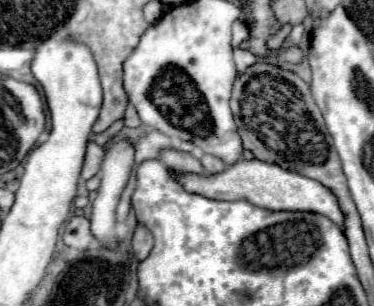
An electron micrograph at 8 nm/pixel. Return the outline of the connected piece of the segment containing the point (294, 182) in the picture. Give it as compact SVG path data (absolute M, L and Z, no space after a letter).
M239 160L235 162L235 166L227 166L223 172L215 174L215 176L209 176L209 174L173 174L187 192L195 192L195 194L201 194L201 196L207 196L207 198L213 198L213 200L249 200L251 204L259 206L259 208L265 208L265 210L289 210L289 212L317 212L317 214L323 214L327 216L329 220L333 220L341 230L345 230L345 222L343 222L343 212L339 208L339 202L335 198L335 194L325 188L321 182L317 180L311 180L307 176L301 176L297 172L291 172L291 170L283 170L281 166L277 164L267 164L267 162L261 162L261 160Z

